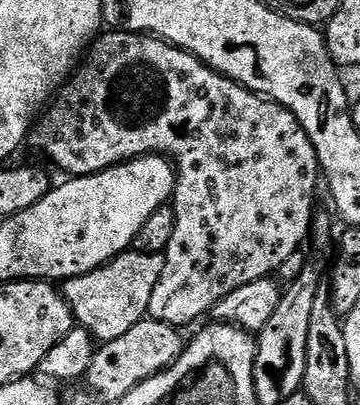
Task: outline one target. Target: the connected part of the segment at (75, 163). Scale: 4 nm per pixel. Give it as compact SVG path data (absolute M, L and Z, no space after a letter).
M106 31L89 46L88 52L81 58L76 72L58 90L56 96L49 102L48 108L37 118L32 129L32 141L40 152L54 165L59 165L70 177L87 177L93 173L101 173L114 165L122 165L126 161L133 161L136 157L149 157L161 155L169 159L176 174L174 178L174 230L172 243L168 243L164 254L166 262L164 271L160 275L160 283L156 283L156 291L152 291L150 300L149 320L168 323L175 327L190 325L202 316L209 314L214 305L236 288L254 280L269 278L277 274L278 268L288 259L288 255L299 252L303 248L302 240L309 238L316 216L314 210L314 196L320 189L320 170L318 167L318 152L312 147L304 127L283 105L278 105L270 98L254 93L242 85L237 85L222 73L217 73L209 65L202 62L199 57L194 57L188 51L160 41L157 37L141 33L128 33L125 31Z

